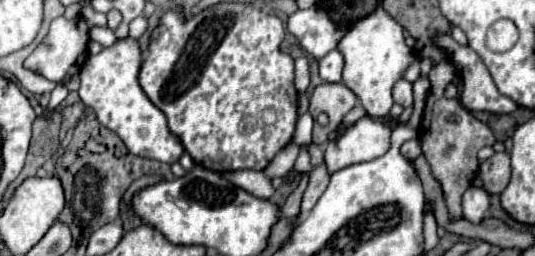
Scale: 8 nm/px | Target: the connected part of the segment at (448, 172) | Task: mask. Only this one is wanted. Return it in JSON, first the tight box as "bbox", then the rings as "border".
{"bbox":[418,59,496,219],"border":[[[446,59],[442,63],[438,63],[436,67],[432,67],[432,71],[430,71],[432,91],[426,101],[426,111],[422,115],[418,137],[422,143],[422,153],[426,155],[430,167],[434,171],[434,177],[440,179],[440,183],[442,183],[450,215],[454,219],[458,219],[462,215],[462,195],[472,185],[472,181],[476,179],[476,173],[478,173],[478,165],[480,165],[478,151],[486,145],[492,147],[496,143],[496,137],[490,131],[490,127],[484,125],[482,121],[478,121],[476,117],[472,117],[472,113],[468,109],[464,109],[458,99],[434,95],[434,89],[438,89],[438,93],[442,93],[440,89],[444,89],[454,79],[454,73],[456,71],[454,71],[452,63],[448,63]]]}

